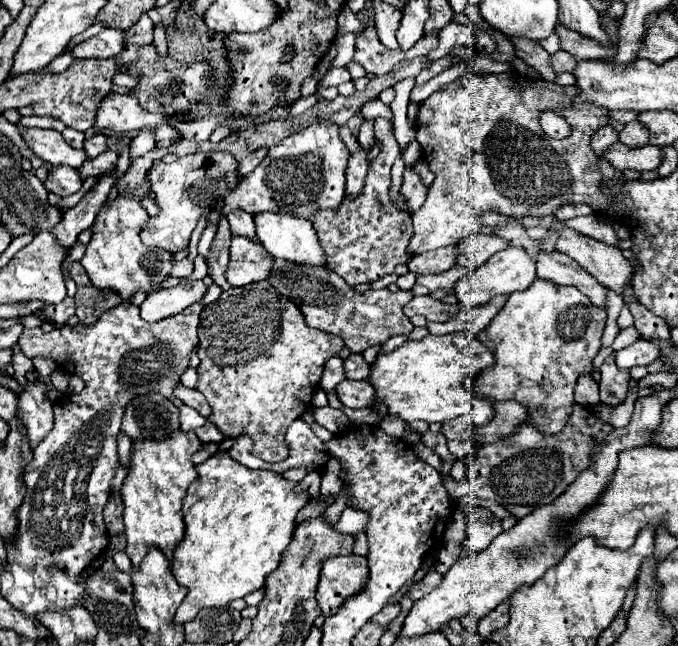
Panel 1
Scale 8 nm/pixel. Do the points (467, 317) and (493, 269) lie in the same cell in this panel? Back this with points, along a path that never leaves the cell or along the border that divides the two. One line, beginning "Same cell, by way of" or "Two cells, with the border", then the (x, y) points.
Two cells, with the border (461, 307), (480, 307), (501, 295), (506, 298)

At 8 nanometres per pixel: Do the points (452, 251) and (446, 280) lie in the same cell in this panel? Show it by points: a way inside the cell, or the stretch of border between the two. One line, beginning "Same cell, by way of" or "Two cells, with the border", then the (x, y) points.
Two cells, with the border (418, 276), (428, 274), (441, 274), (442, 272), (450, 270), (452, 267), (456, 265)

